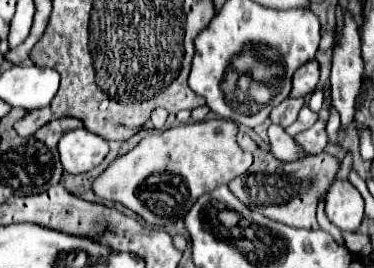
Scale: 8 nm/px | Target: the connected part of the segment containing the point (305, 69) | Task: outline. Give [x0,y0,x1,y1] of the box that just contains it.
[292,61,320,97]

